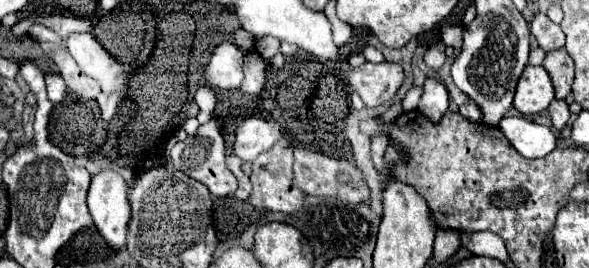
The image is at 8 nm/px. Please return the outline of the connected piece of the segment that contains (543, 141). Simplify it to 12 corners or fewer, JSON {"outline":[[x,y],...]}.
{"outline":[[504,117],[500,129],[528,159],[556,147],[550,127],[524,117]]}

